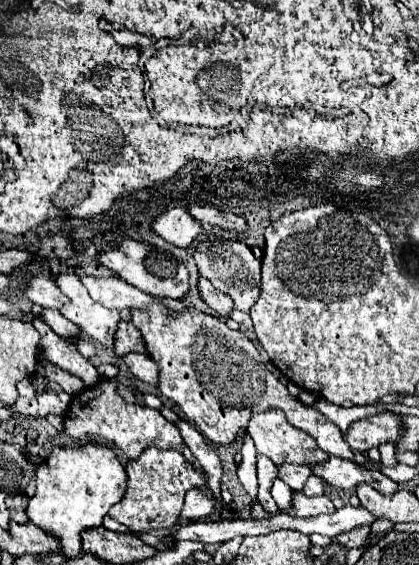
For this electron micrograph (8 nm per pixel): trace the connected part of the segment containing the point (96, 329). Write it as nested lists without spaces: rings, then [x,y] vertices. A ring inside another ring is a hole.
[[[62,272],[54,278],[56,286],[62,290],[62,294],[68,296],[68,304],[60,308],[62,316],[80,326],[82,332],[86,332],[92,340],[104,346],[114,346],[114,332],[120,322],[118,310],[110,310],[90,298],[86,294],[86,288],[82,282],[78,282],[78,276],[70,272]]]

